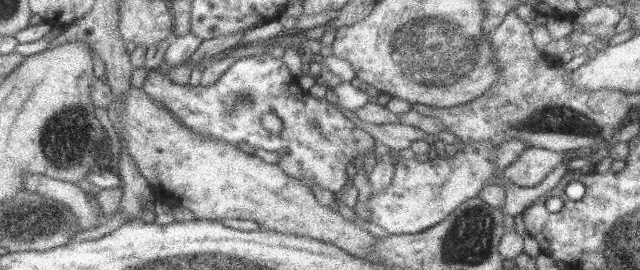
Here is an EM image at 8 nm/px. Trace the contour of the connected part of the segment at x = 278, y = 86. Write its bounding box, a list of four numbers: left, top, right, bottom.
[143,52,374,192]

